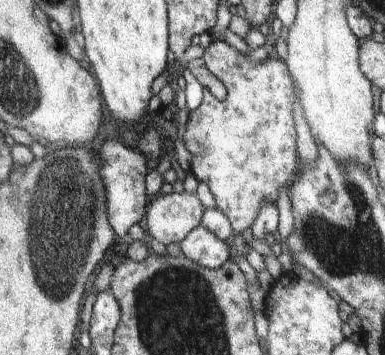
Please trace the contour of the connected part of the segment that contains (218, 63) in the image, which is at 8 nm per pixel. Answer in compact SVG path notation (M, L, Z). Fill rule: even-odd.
M213 40L212 44L205 48L202 56L208 72L215 76L225 86L226 95L223 98L217 99L208 88L203 88L203 100L198 108L193 111L189 111L188 119L186 122L186 131L183 135L182 142L184 147L192 155L192 168L191 173L198 182L206 182L211 194L216 200L216 208L230 221L232 225L232 232L234 236L240 241L240 235L244 233L254 224L254 220L258 218L258 212L262 208L262 204L266 202L275 202L278 198L278 192L282 186L289 188L293 183L295 176L299 172L299 158L297 156L297 144L296 144L296 128L294 124L294 104L296 104L296 94L293 88L293 82L288 74L288 69L284 60L280 58L271 58L268 56L263 62L254 64L249 54L244 52L238 52L233 46L226 44L224 40Z

